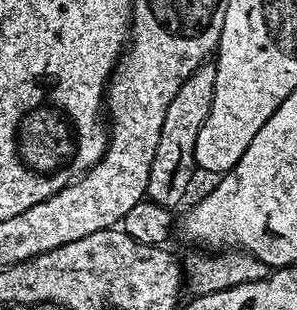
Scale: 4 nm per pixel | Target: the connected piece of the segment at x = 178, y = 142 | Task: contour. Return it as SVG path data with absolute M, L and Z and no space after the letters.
M205 63L181 83L177 95L169 103L169 111L165 111L165 123L161 123L161 139L157 139L157 155L153 155L153 167L149 167L149 183L147 197L162 209L174 210L175 205L183 201L191 180L197 174L195 164L195 148L197 135L201 135L201 127L209 115L209 107L213 107L215 94L215 67Z

